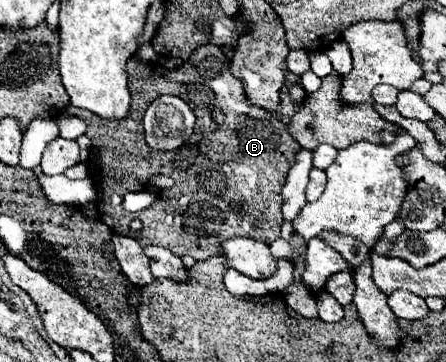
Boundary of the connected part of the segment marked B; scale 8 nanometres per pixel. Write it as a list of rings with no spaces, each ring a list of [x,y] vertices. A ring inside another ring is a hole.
[[[211,44],[201,46],[177,70],[165,70],[161,62],[139,62],[131,58],[127,74],[131,108],[125,118],[102,119],[89,110],[73,108],[73,104],[67,104],[63,112],[87,124],[85,134],[93,142],[87,168],[97,188],[101,222],[117,234],[135,238],[143,246],[163,246],[179,258],[191,256],[195,260],[217,256],[217,244],[231,236],[249,236],[265,244],[275,242],[281,236],[283,224],[281,188],[285,186],[289,168],[295,164],[295,154],[301,146],[289,136],[287,124],[277,120],[271,112],[265,112],[265,108],[253,108],[253,104],[245,100],[245,90],[229,72],[229,60],[223,50]],[[161,94],[175,94],[183,100],[191,100],[193,114],[197,116],[193,138],[177,152],[153,152],[145,144],[141,132],[145,108]],[[217,104],[221,104],[227,116],[221,126],[211,120],[211,112]],[[155,174],[171,176],[175,186],[157,192],[157,200],[149,208],[127,212],[123,208],[123,196],[127,192],[149,190],[149,178]],[[135,218],[143,222],[139,234],[129,230]]]

